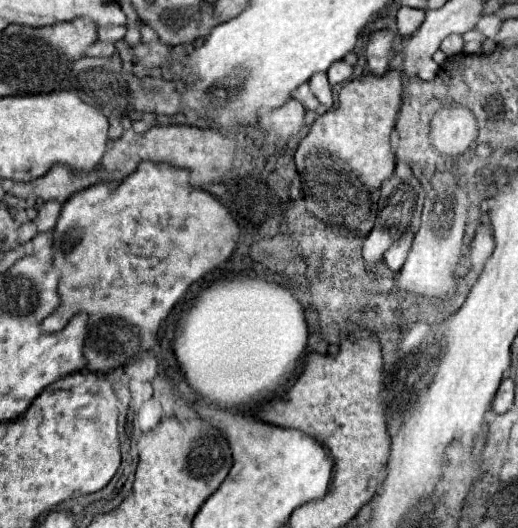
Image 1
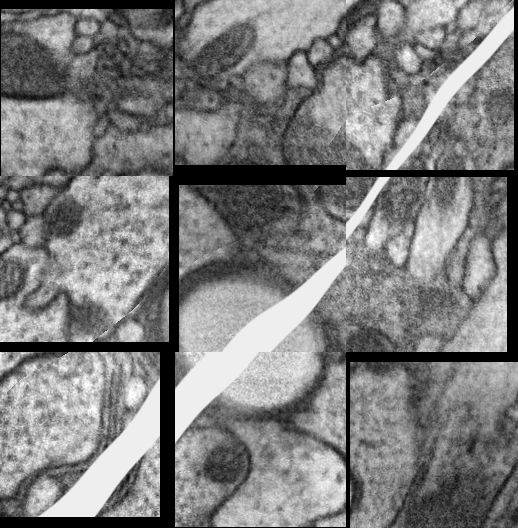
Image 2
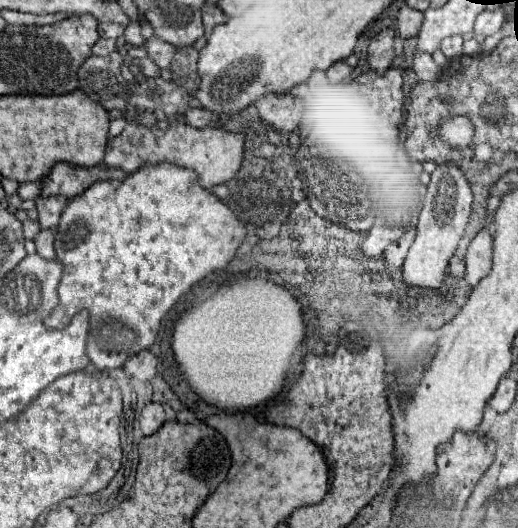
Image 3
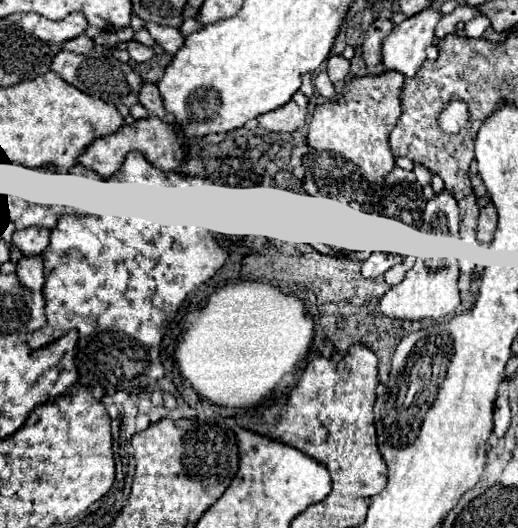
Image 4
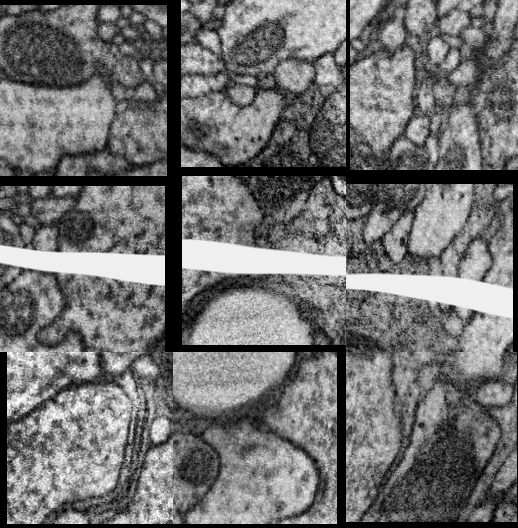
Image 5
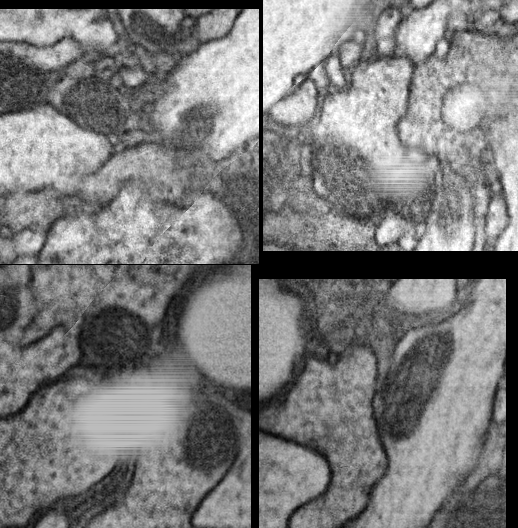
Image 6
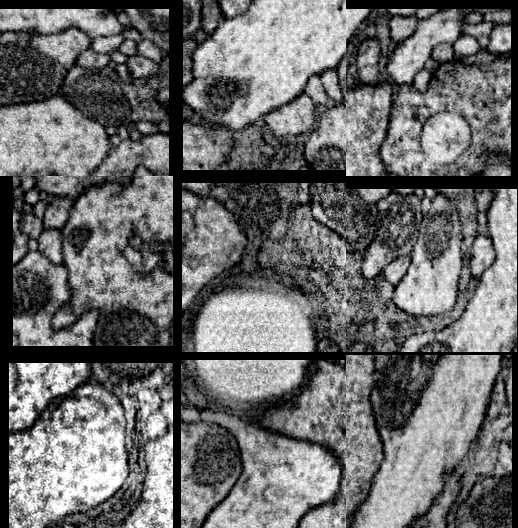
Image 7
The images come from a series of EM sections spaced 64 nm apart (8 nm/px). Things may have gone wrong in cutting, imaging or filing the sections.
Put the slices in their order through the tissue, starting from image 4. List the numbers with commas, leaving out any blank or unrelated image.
4, 6, 7, 1, 3, 2, 5

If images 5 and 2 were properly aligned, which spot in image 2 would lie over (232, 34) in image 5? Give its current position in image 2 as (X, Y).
(201, 39)

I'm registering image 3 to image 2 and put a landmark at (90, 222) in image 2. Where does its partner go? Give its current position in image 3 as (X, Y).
(109, 233)

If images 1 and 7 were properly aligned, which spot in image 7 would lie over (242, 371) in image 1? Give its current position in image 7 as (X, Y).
(250, 379)

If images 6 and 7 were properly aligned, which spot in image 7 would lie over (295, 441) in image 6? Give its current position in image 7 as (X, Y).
(306, 442)

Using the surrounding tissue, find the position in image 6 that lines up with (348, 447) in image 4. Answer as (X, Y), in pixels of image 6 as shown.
(348, 440)

